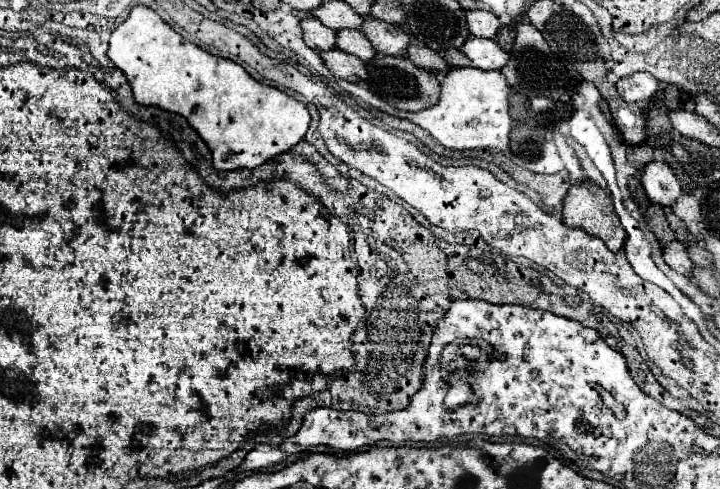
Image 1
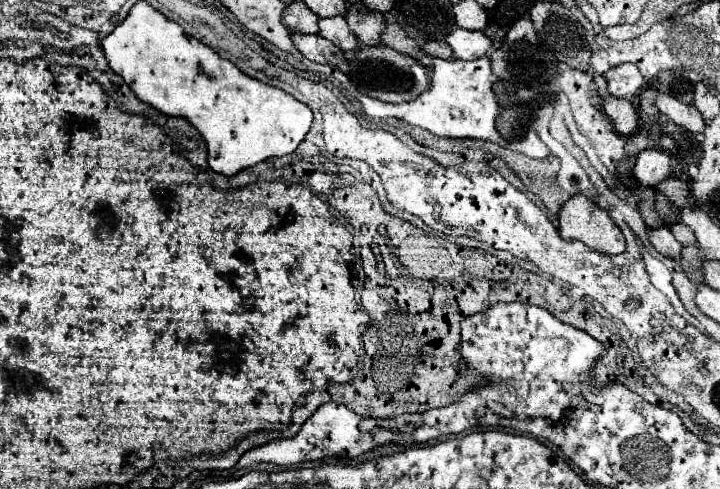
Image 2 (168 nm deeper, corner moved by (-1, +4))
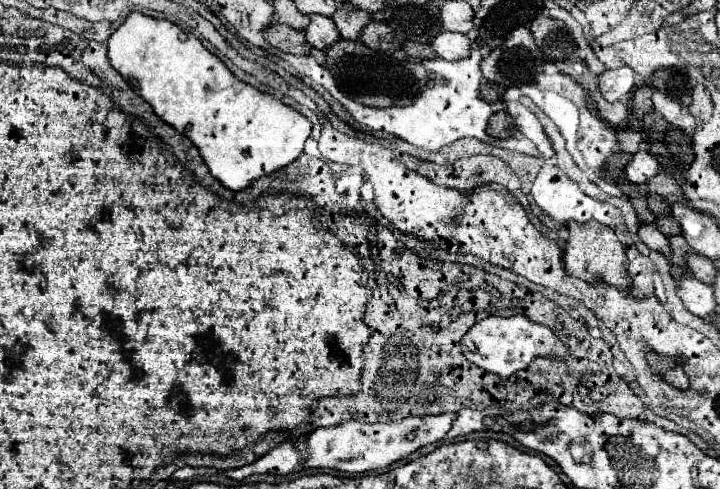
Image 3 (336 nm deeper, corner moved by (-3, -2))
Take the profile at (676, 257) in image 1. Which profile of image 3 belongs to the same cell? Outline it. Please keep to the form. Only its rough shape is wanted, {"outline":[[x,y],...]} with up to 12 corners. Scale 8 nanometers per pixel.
{"outline":[[641,224],[637,236],[665,258],[671,258],[667,236],[655,224]]}

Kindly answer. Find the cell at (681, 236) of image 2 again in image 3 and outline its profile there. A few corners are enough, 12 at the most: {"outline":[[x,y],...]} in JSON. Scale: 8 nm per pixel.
{"outline":[[671,216],[655,220],[665,236],[681,234],[679,224]]}

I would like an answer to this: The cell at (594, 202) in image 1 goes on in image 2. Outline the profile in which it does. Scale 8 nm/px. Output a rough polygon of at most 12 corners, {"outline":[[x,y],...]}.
{"outline":[[571,196],[559,234],[593,250],[621,254],[625,238],[589,196]]}

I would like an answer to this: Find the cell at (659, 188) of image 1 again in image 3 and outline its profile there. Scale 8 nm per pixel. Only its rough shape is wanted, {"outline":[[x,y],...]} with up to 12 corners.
{"outline":[[645,150],[633,154],[625,174],[633,184],[659,174],[661,164]]}

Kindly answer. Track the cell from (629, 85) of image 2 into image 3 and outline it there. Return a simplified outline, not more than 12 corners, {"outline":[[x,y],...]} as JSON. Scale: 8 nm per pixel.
{"outline":[[625,66],[597,76],[607,102],[625,100],[635,88],[635,72]]}

